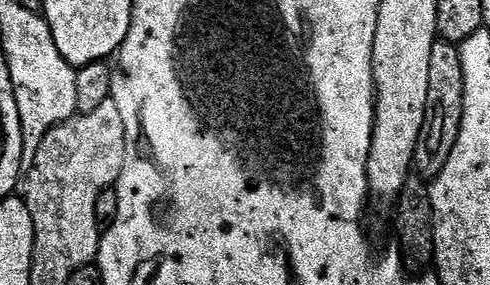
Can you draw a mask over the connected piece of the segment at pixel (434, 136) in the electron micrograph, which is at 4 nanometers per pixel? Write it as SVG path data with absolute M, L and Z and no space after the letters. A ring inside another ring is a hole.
M439 39L432 46L428 65L428 106L412 165L413 175L427 182L436 179L444 168L444 162L448 162L448 154L452 154L452 146L456 146L456 134L460 130L464 106L464 70L460 66L458 50L459 45L444 39Z

